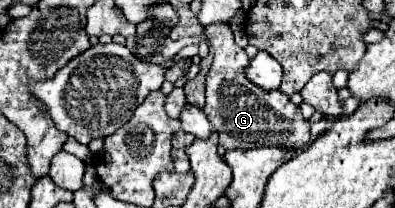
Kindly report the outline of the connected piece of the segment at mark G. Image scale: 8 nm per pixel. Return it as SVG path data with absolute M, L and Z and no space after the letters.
M218 22L206 28L206 38L214 50L214 62L206 76L206 108L204 114L208 122L216 128L220 146L230 148L256 148L256 146L288 146L302 148L310 140L310 122L304 120L300 108L290 102L286 94L280 90L264 92L264 88L256 88L246 76L244 66L248 66L246 52L236 46L232 30L228 24Z

